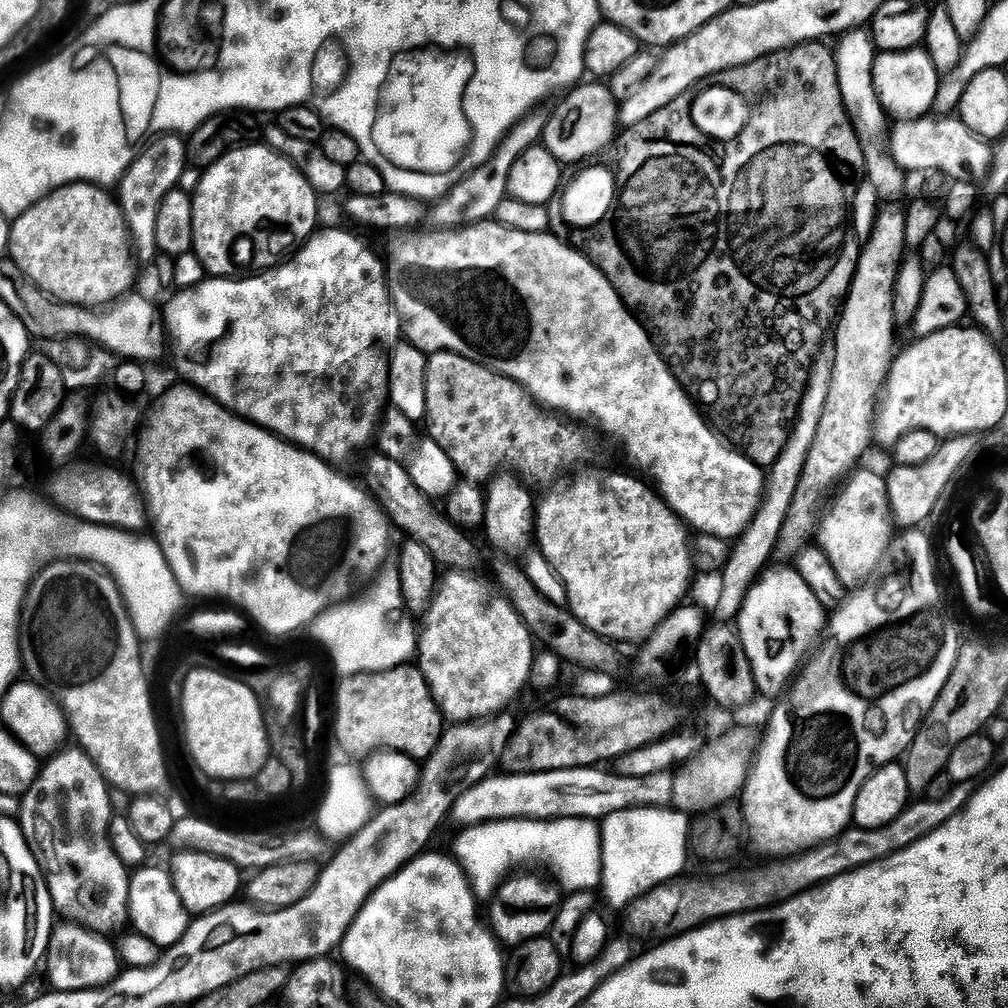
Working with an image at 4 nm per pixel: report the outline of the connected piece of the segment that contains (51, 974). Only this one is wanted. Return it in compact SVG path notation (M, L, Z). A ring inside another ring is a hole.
M80 922L72 924L57 923L52 930L52 937L48 943L48 954L46 957L46 969L48 968L48 980L51 987L58 992L86 991L88 989L99 989L105 985L111 985L122 972L122 961L117 945L108 941L107 935L93 932L92 929Z

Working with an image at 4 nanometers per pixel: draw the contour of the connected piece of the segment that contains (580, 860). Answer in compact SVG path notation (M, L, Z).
M510 819L490 821L486 824L478 824L465 827L456 840L455 859L464 869L476 893L477 901L491 901L499 893L502 885L509 879L511 870L515 864L528 860L531 856L541 856L549 860L558 871L564 875L564 884L568 890L577 892L592 892L601 887L603 874L603 846L601 844L601 825L595 819Z

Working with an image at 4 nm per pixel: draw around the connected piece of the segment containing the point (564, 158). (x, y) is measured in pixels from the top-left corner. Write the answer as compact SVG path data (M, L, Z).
M592 82L596 84L586 84L575 87L569 91L564 101L560 105L552 108L552 117L548 120L548 125L544 131L544 139L542 141L544 147L550 150L550 154L554 154L554 158L563 162L565 165L576 164L579 160L588 160L591 156L596 156L612 139L616 136L616 128L618 129L618 101L612 94L611 87L602 85L600 82Z

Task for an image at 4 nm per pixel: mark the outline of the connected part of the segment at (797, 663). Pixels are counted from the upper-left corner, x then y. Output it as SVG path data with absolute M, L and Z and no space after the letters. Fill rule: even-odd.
M772 566L745 594L744 603L739 608L739 620L740 641L746 650L746 658L750 658L757 689L763 695L765 692L768 696L779 697L789 687L790 681L805 663L810 649L825 631L826 610L820 605L818 598L814 598L814 590L810 590L810 586L802 582L795 567Z

